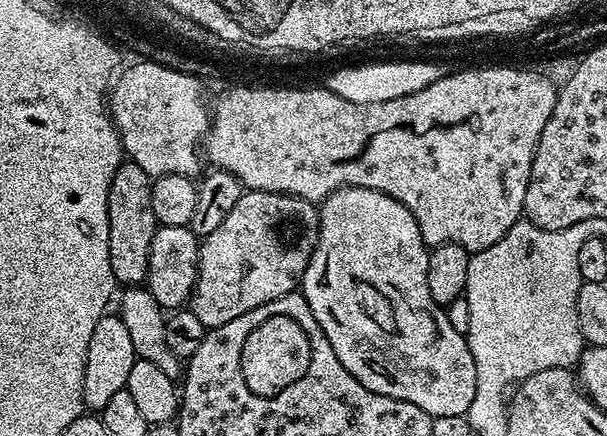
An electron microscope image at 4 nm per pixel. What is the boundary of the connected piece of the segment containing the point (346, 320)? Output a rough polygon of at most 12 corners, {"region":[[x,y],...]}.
{"region":[[382,191],[319,204],[299,284],[335,357],[434,420],[475,357]]}

